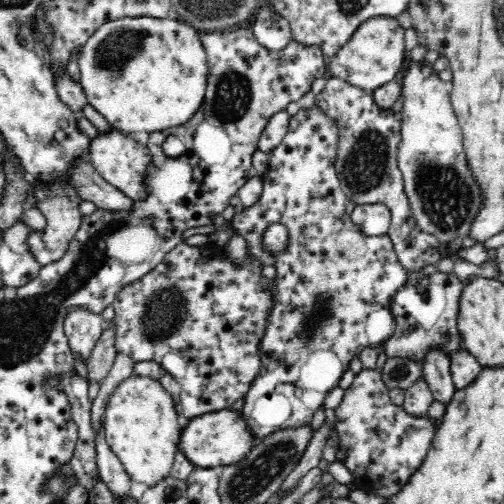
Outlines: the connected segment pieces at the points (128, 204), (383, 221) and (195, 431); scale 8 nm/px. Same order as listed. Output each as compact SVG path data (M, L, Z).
M78 160L70 177L70 184L77 190L81 200L94 202L98 209L112 212L134 210L135 200L104 180L90 160Z
M359 204L350 213L354 224L368 236L388 234L391 224L391 212L386 205Z
M224 408L216 413L206 413L198 418L189 419L188 424L183 428L180 451L184 451L190 462L198 467L220 469L242 462L257 441L254 431L246 423L244 413Z

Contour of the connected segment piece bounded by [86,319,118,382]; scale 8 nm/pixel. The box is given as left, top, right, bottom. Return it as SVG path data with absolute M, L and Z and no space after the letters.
M115 319L110 322L110 326L103 330L100 338L97 340L92 354L86 362L88 371L87 379L92 382L102 382L103 378L110 372L117 350L114 346L116 340L116 325Z

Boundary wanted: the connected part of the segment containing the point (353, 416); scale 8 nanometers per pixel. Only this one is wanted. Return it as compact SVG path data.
M363 367L355 374L352 384L341 390L333 427L338 434L339 449L346 454L340 464L346 466L354 478L352 487L386 499L398 494L404 483L408 483L436 436L436 428L428 416L418 417L406 412L403 405L392 404L388 391L380 369Z

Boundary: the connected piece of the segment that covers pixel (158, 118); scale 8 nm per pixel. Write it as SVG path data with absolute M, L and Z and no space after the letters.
M138 15L136 18L124 16L124 18L116 18L116 20L108 19L86 40L84 46L80 48L78 58L80 65L79 83L82 85L88 97L90 106L96 108L96 118L99 119L105 127L118 130L122 134L126 134L126 136L130 136L132 132L134 132L134 134L146 132L152 135L153 133L160 133L164 130L174 128L174 126L187 124L196 113L199 113L200 106L202 106L202 102L204 102L206 86L208 86L209 81L209 63L206 51L199 40L199 32L173 15L167 18L152 18Z

